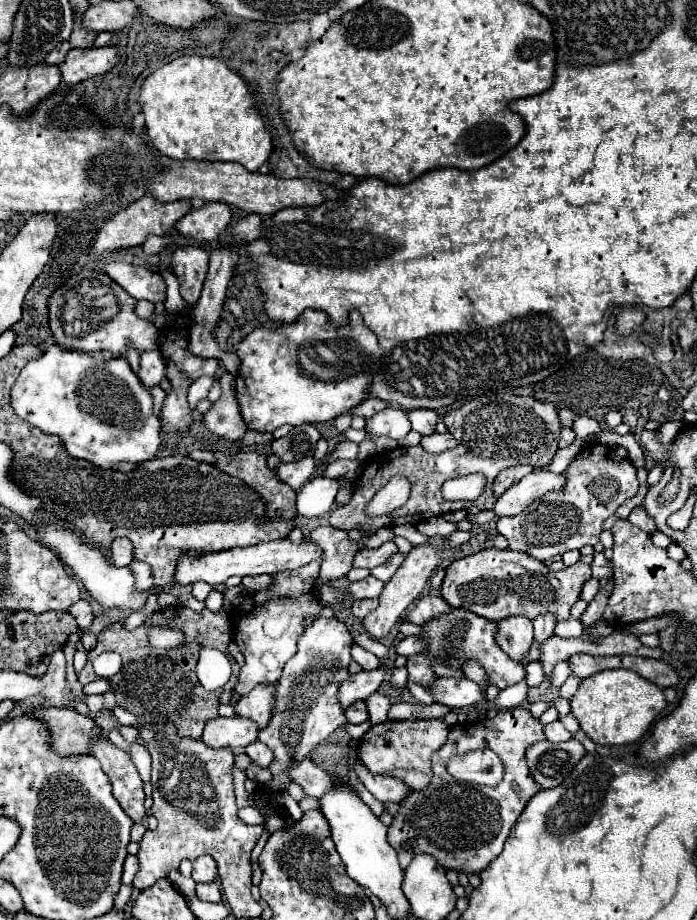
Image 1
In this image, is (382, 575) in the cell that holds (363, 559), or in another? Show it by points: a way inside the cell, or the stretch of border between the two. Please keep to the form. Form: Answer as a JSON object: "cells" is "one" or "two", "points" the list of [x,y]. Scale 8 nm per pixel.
{"cells":"two","points":[[370,570],[383,565],[383,563],[389,560],[389,557],[392,557],[392,554],[399,552]]}

